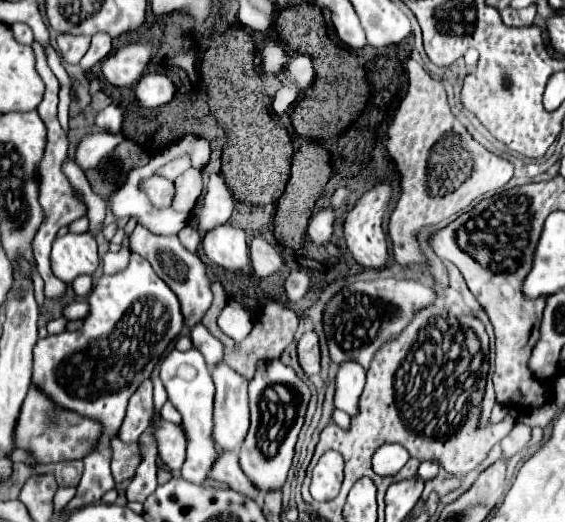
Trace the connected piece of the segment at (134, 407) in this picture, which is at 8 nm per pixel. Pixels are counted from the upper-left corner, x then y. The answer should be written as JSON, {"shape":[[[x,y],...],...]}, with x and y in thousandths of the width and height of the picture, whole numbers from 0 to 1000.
{"shape":[[[257,728],[239,747],[239,755],[232,759],[232,766],[225,774],[225,797],[221,797],[214,828],[211,828],[211,839],[221,851],[242,847],[250,828],[264,816],[264,801],[271,789],[267,782],[271,782],[271,739],[267,739],[267,728]]]}

